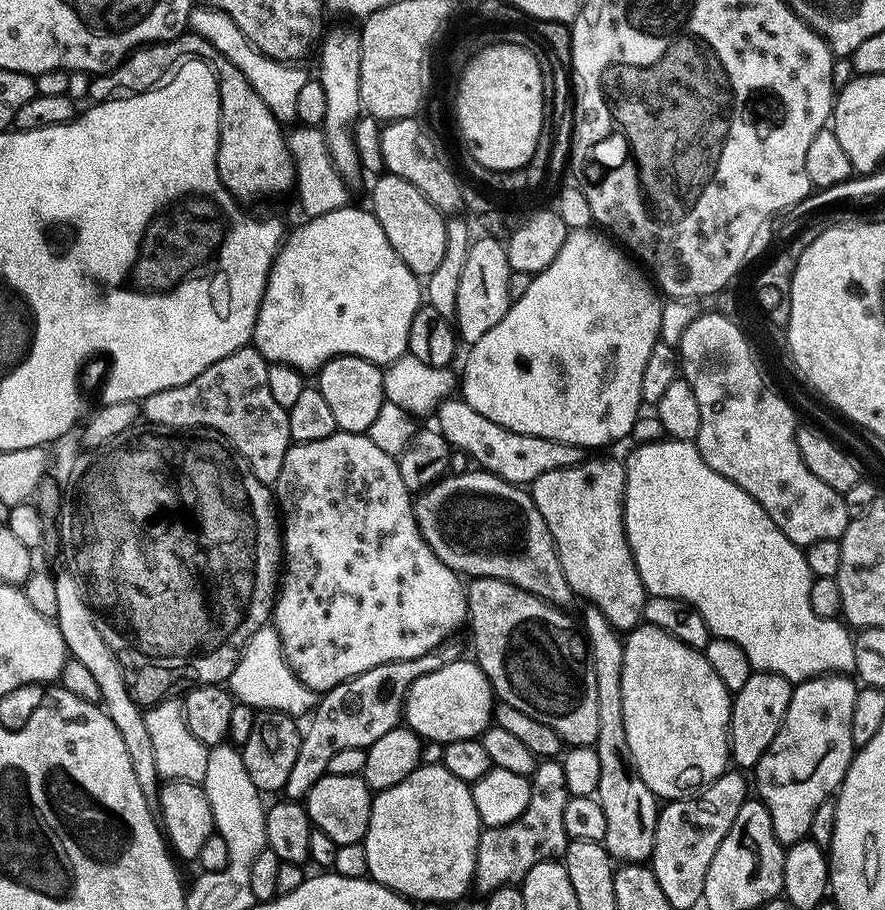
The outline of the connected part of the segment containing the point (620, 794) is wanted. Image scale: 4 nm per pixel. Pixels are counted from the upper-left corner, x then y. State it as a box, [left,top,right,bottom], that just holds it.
[582,607,658,864]

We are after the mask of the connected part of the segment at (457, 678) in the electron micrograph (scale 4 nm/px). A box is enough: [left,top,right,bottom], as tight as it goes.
[402,659,494,745]

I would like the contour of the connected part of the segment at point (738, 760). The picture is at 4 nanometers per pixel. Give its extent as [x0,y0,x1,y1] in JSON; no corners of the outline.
[728,671,793,770]

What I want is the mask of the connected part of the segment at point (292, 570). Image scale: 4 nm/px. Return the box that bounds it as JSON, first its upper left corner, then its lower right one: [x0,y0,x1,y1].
[270,430,468,692]

